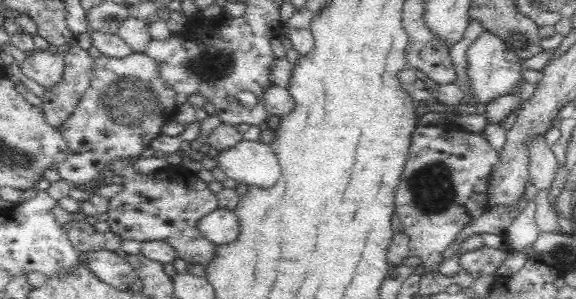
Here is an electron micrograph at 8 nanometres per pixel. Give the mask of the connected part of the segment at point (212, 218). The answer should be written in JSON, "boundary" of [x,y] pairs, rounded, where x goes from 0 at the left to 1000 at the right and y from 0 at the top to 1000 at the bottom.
{"boundary":[[[382,692],[347,729],[342,763],[354,796],[375,823],[399,816],[417,783],[417,746],[406,706]]]}

